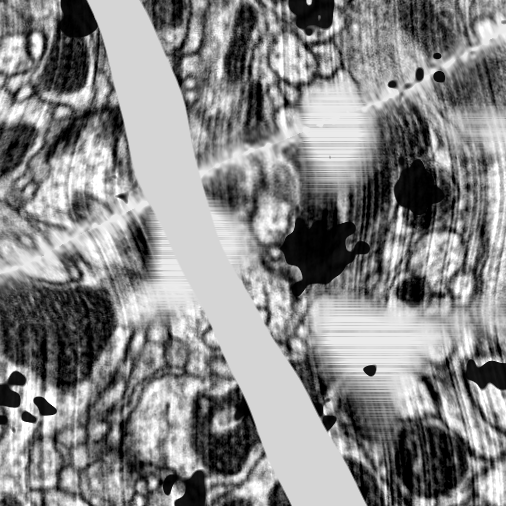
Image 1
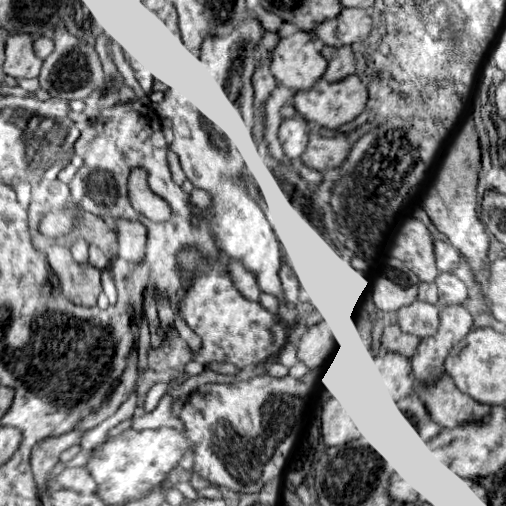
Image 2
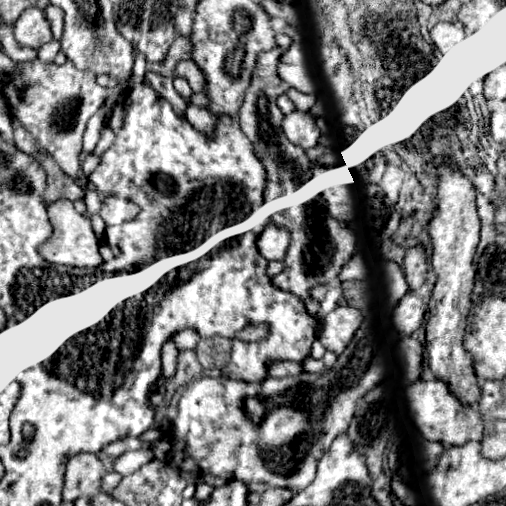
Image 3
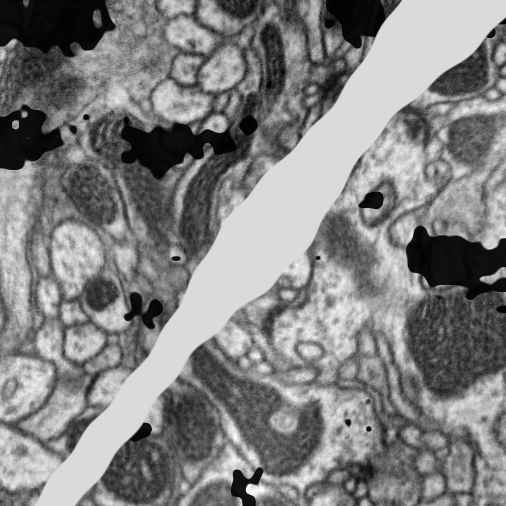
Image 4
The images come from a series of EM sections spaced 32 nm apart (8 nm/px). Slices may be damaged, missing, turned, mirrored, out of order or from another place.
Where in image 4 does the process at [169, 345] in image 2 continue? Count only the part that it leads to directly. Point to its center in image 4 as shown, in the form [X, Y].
[369, 372]

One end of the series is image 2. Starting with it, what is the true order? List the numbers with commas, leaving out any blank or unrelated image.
2, 4, 1, 3

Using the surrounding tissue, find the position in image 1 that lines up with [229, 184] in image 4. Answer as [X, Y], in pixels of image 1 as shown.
[280, 176]

